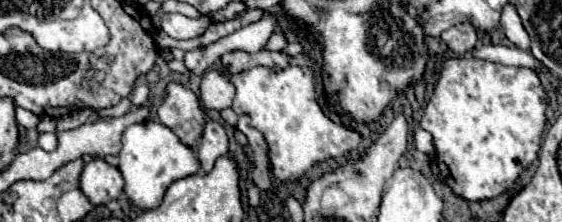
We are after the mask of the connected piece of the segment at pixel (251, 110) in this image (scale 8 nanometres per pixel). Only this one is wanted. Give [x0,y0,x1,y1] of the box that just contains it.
[230,66,360,180]

